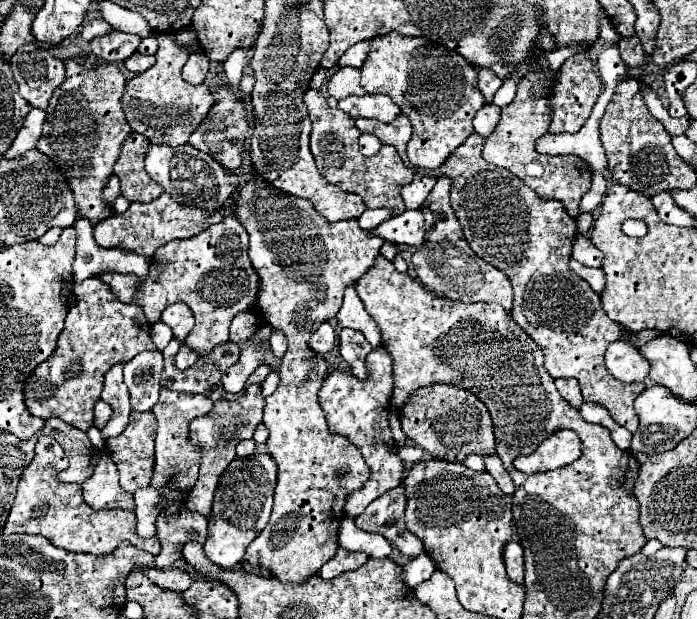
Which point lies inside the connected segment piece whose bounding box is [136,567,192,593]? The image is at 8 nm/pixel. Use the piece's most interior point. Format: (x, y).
(175, 580)

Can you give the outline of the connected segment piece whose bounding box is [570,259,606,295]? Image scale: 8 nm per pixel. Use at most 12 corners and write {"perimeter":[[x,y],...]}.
{"perimeter":[[570,259],[570,269],[602,295],[604,273],[576,259]]}

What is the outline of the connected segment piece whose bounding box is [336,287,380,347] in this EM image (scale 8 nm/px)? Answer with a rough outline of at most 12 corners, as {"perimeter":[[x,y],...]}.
{"perimeter":[[346,287],[336,315],[340,327],[362,331],[372,347],[380,331],[362,307],[354,287]]}

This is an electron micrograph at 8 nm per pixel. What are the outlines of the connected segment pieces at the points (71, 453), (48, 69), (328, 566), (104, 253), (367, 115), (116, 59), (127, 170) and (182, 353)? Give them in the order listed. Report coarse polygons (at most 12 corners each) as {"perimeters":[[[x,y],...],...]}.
{"perimeters":[[[58,417],[46,419],[70,465],[62,483],[82,485],[100,459],[88,435]],[[46,49],[14,53],[20,95],[46,109],[66,79],[64,63]],[[338,547],[336,555],[320,569],[324,581],[344,571],[358,569],[368,559]],[[76,219],[74,281],[98,271],[148,273],[148,259],[133,251],[100,249],[92,225]],[[386,95],[346,97],[340,109],[352,119],[390,123],[400,107]],[[112,31],[96,37],[90,49],[106,63],[128,59],[140,37]],[[126,139],[114,165],[128,201],[150,203],[162,193],[144,169],[148,139]],[[182,345],[176,355],[178,369],[192,367],[198,355],[192,347]]]}

